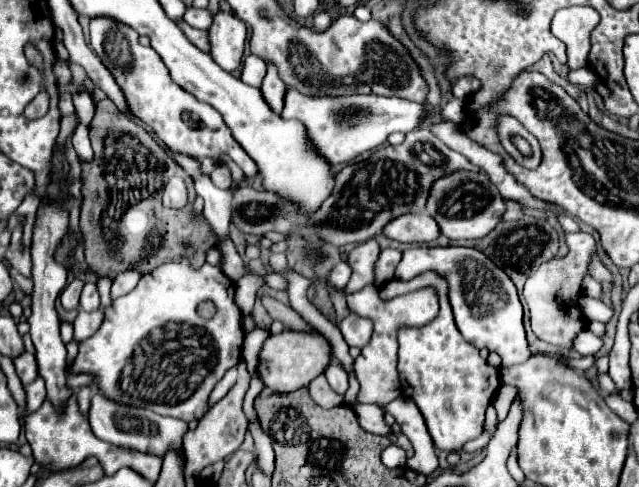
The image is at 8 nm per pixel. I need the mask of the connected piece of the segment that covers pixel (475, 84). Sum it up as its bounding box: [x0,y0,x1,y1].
[451,76,479,100]

